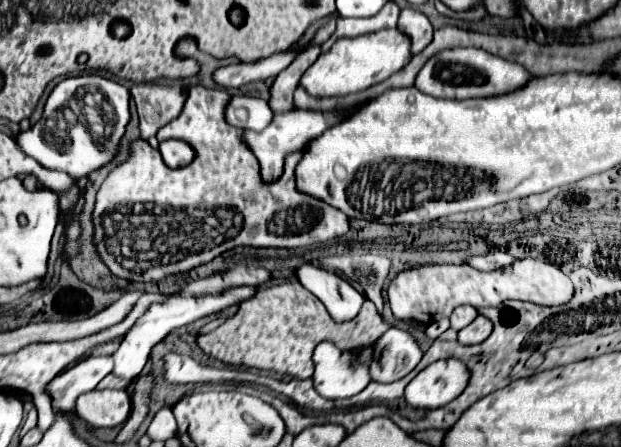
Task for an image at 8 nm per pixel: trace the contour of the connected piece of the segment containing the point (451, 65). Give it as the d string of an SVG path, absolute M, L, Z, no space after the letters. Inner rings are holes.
M449 48L435 54L417 74L415 88L433 98L489 98L515 92L535 78L525 66L513 60L505 60L481 48Z

